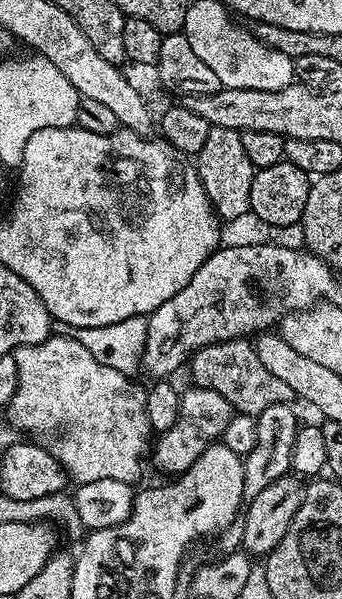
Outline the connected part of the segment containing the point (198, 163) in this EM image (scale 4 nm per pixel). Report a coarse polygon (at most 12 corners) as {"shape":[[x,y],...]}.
{"shape":[[210,128],[195,167],[222,221],[250,215],[241,133]]}

